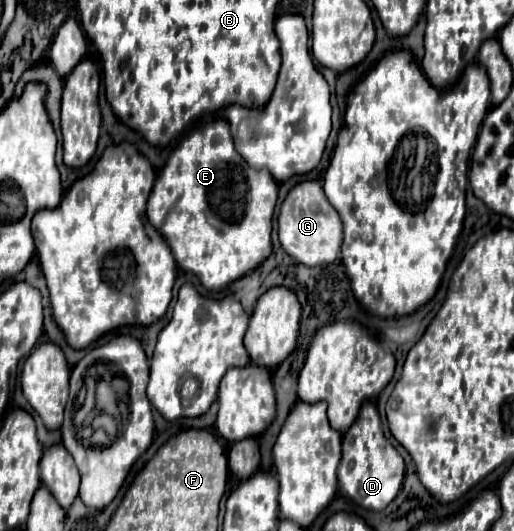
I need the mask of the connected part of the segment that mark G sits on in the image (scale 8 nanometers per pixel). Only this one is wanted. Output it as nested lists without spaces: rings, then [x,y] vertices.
[[[301,181],[285,197],[279,211],[279,241],[287,255],[303,265],[325,265],[339,257],[341,249],[341,219],[329,205],[319,181]]]

